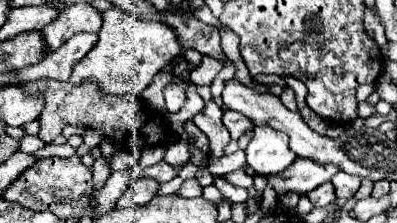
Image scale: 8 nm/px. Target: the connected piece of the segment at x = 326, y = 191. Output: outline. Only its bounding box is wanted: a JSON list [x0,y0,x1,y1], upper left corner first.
[306,183,336,207]

